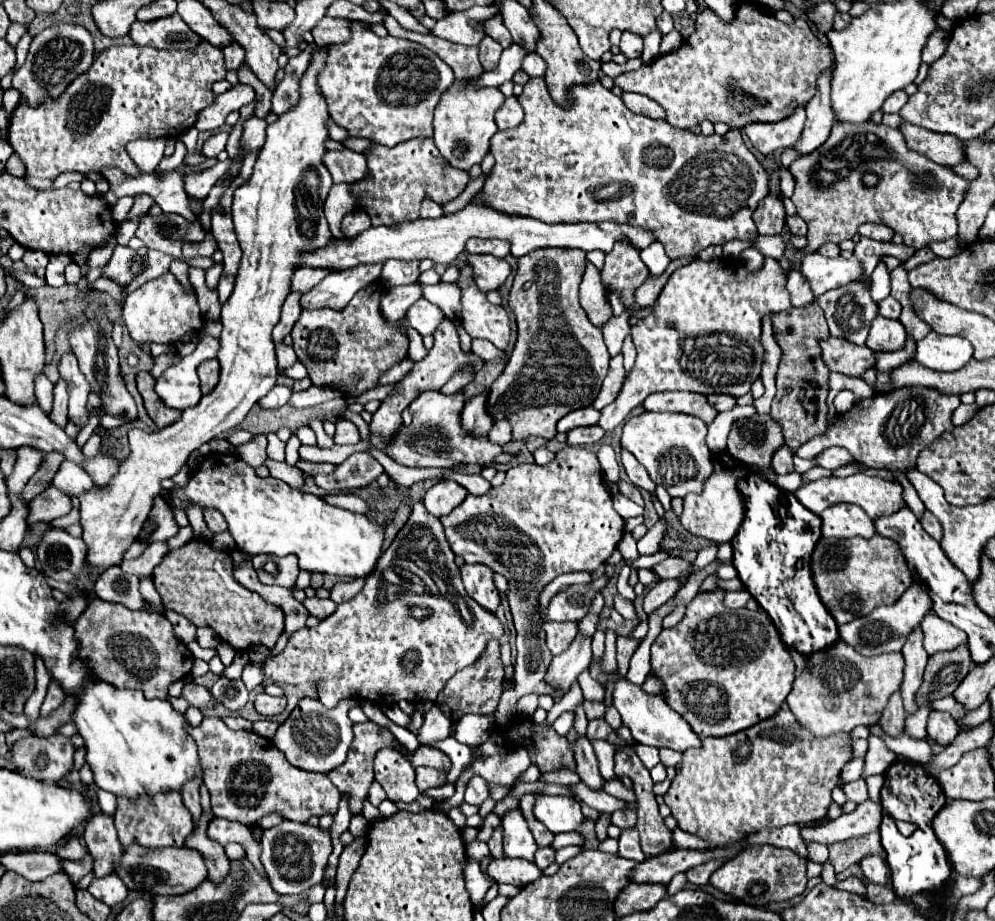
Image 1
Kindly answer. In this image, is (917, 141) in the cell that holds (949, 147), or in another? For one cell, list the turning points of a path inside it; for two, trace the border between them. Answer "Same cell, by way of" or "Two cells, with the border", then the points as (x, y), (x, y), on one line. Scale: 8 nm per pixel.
Same cell, by way of (932, 141)

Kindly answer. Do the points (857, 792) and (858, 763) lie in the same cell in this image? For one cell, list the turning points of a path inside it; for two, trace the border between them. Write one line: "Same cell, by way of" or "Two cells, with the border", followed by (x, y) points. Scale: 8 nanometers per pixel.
Two cells, with the border (843, 783), (856, 781), (862, 777)

